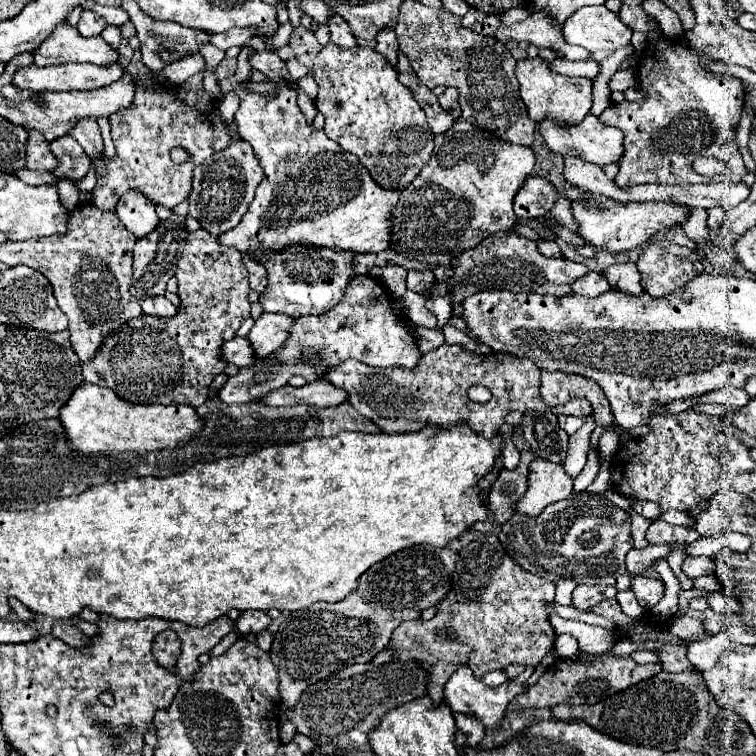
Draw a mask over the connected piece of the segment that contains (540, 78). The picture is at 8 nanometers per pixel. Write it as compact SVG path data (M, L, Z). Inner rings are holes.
M536 56L536 58L524 58L518 60L516 66L516 76L520 82L520 96L528 108L528 114L532 120L542 122L544 118L552 116L558 122L564 124L576 124L580 122L592 108L592 90L594 90L594 80L592 78L570 78L570 76L560 76L554 70L550 70L548 60Z

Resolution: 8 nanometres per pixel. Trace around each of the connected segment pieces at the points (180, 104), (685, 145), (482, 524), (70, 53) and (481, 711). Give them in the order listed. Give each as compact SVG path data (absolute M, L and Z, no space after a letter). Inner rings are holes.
M138 88L134 106L110 116L110 128L116 146L114 160L104 162L104 156L92 158L98 174L96 188L92 190L92 202L100 210L114 210L118 198L130 188L140 190L154 204L162 204L166 208L178 206L190 192L194 166L202 164L214 152L220 152L232 138L238 138L236 124L228 126L222 122L216 102L210 100L204 90L188 92L184 88ZM228 132L232 132L232 136ZM174 146L188 148L192 156L190 162L174 164L170 160L170 150Z
M656 36L648 42L648 56L642 56L638 62L638 84L644 92L642 102L620 102L612 104L600 114L600 120L608 126L616 126L624 132L624 154L620 160L620 172L616 184L628 188L634 184L700 184L708 182L706 176L694 172L692 164L696 158L716 158L728 166L728 180L740 182L746 174L738 144L736 144L736 126L744 110L744 82L730 76L720 76L708 70L710 62L716 62L704 52L696 52L680 40L666 40Z
M522 450L518 466L514 470L504 468L504 472L498 474L494 488L488 496L488 500L490 500L488 516L474 524L474 528L478 532L488 532L496 526L502 526L514 514L514 504L528 490L528 464L530 462L532 462L532 454Z
M62 24L36 48L34 62L36 66L58 66L68 62L90 62L90 64L122 64L124 56L114 50L102 36L84 38L80 32L68 24Z
M458 666L456 672L450 676L450 680L446 682L444 686L444 700L448 704L448 708L452 712L468 712L468 714L474 714L478 720L482 720L486 724L486 728L498 728L500 720L504 718L504 712L510 704L510 700L518 694L522 694L528 686L522 684L522 682L516 682L516 680L508 680L504 684L500 684L498 688L490 688L486 684L482 684L468 666Z

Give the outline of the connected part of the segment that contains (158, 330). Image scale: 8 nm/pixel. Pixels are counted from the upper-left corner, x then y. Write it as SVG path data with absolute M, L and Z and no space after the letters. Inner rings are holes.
M200 228L188 234L186 246L178 260L176 278L180 298L178 314L174 318L140 314L138 318L128 320L124 326L110 332L96 350L96 356L82 362L82 376L86 382L106 386L120 398L136 404L188 404L198 408L208 400L208 388L214 376L224 372L228 366L226 358L222 356L224 342L236 338L240 324L250 316L248 270L242 262L242 254L236 248L220 244L218 236Z

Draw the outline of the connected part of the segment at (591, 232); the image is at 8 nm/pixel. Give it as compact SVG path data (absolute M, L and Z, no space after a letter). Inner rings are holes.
M584 192L582 198L572 200L570 204L574 220L578 222L578 236L594 246L596 250L606 252L628 252L636 246L642 246L650 242L660 230L672 224L682 224L686 216L690 214L690 208L680 204L668 204L668 202L616 202L612 198Z

